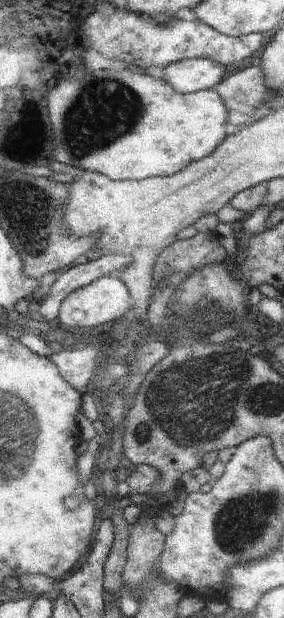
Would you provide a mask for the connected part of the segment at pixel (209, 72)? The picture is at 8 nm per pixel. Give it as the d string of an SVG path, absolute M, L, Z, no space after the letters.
M184 59L165 68L164 80L176 92L186 94L214 89L223 74L224 67L210 59Z

